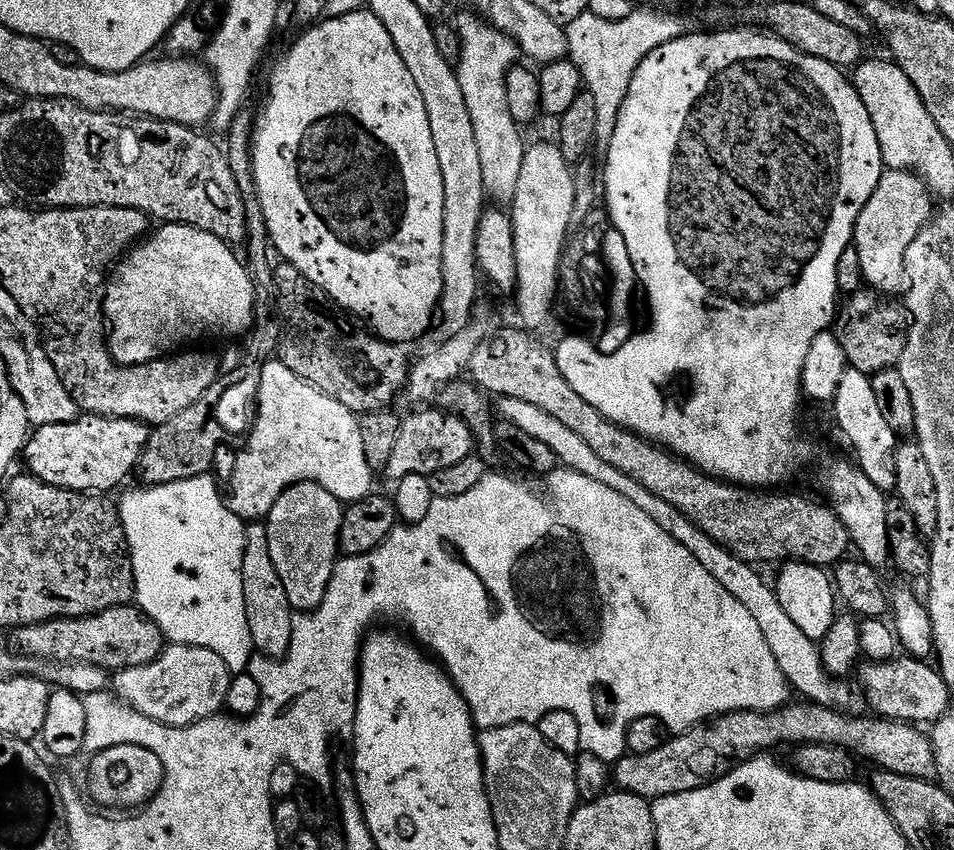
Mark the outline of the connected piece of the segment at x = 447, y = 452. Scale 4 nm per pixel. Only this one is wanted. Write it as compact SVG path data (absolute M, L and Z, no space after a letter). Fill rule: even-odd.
M416 410L413 416L404 416L400 422L398 430L398 439L394 442L394 450L390 454L390 462L386 469L386 476L392 479L392 482L398 482L402 478L406 478L410 474L418 474L419 476L432 476L436 471L449 469L456 463L460 463L462 459L473 455L474 441L472 432L468 428L468 424L459 415L447 416L444 412L424 412L428 410Z

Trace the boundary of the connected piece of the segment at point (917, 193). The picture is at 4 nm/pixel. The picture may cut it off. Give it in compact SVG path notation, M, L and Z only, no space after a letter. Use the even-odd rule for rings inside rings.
M885 171L878 182L870 202L862 210L854 233L854 252L860 263L860 272L869 289L880 294L901 291L904 279L904 255L910 250L910 242L918 238L925 224L932 219L933 193L914 172Z

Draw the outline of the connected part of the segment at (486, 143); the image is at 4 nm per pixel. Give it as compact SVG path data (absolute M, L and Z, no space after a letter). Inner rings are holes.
M464 14L460 20L460 64L455 65L456 77L462 90L462 98L466 100L466 110L470 112L470 122L474 124L474 142L478 144L478 159L482 161L482 178L484 190L489 197L497 200L497 205L511 205L514 194L518 190L518 174L522 174L522 158L526 147L526 139L521 125L514 122L510 114L510 102L506 102L506 78L508 69L517 63L518 49L502 32L497 32L479 15Z

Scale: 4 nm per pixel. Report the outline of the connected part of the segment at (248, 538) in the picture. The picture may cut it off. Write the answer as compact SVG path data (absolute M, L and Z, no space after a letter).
M252 522L244 530L244 553L242 554L242 594L246 600L246 622L250 622L250 638L253 649L259 655L279 658L286 654L290 646L293 611L286 598L286 590L282 590L282 578L278 578L278 570L274 570L274 562L270 559L270 542L268 529L263 523Z

